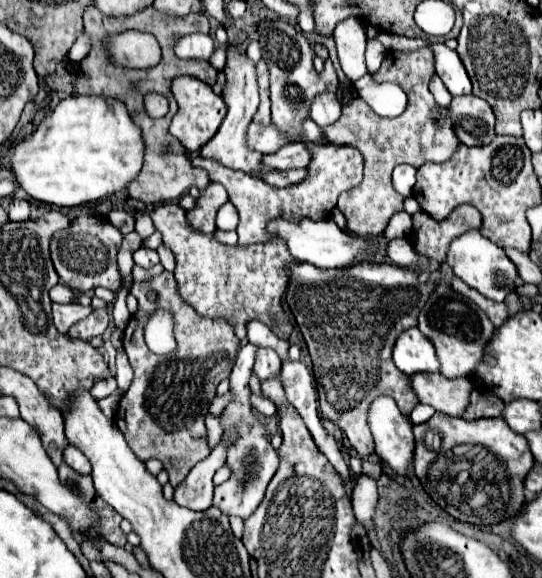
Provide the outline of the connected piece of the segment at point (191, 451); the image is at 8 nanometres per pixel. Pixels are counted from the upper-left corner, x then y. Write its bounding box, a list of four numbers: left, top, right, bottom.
[116,270,240,488]

